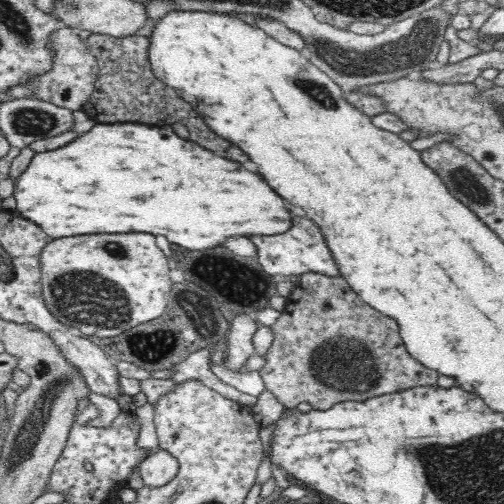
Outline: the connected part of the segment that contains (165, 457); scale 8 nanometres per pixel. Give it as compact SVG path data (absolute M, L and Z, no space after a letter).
M166 449L146 455L139 464L143 483L151 487L164 486L179 472L179 462Z

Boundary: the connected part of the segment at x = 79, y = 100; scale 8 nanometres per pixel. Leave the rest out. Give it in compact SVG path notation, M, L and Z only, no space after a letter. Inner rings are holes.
M62 26L51 37L51 48L55 50L54 68L42 77L35 77L36 80L33 79L28 87L44 101L62 108L80 110L92 98L97 87L100 72L98 60L91 54L78 31L70 27Z

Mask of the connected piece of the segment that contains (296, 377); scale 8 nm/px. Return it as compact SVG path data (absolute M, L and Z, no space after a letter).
M308 272L300 275L300 282L296 288L287 297L284 310L281 312L280 318L272 326L274 332L274 340L271 347L267 350L266 364L259 369L265 388L270 390L285 408L295 408L300 402L308 402L314 410L328 410L331 406L344 401L363 401L367 398L372 398L374 395L386 394L389 392L404 390L413 386L436 385L438 378L438 371L429 369L420 361L417 361L410 355L403 344L400 334L400 327L394 318L386 316L384 313L376 310L368 303L362 300L362 297L352 289L350 283L342 276L330 278L323 274L316 274L315 272Z

